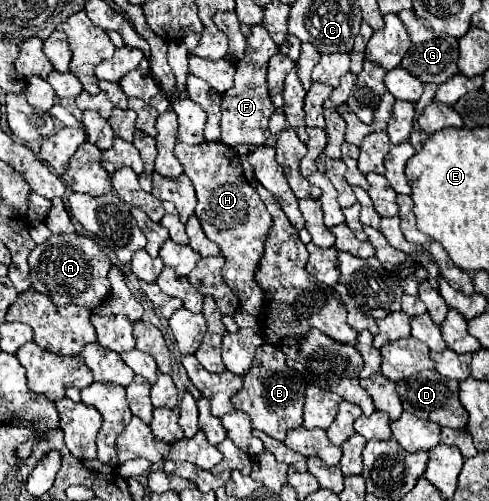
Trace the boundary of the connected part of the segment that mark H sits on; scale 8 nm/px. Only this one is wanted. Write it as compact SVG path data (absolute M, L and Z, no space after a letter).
M178 142L174 150L176 158L184 166L184 174L192 180L198 194L196 216L206 236L216 242L226 256L222 278L238 296L242 310L256 316L262 308L262 290L254 280L254 270L264 252L264 238L272 226L270 214L264 208L264 202L260 200L256 188L252 188L244 178L242 164L234 148L228 148L222 142L204 142L198 146Z

